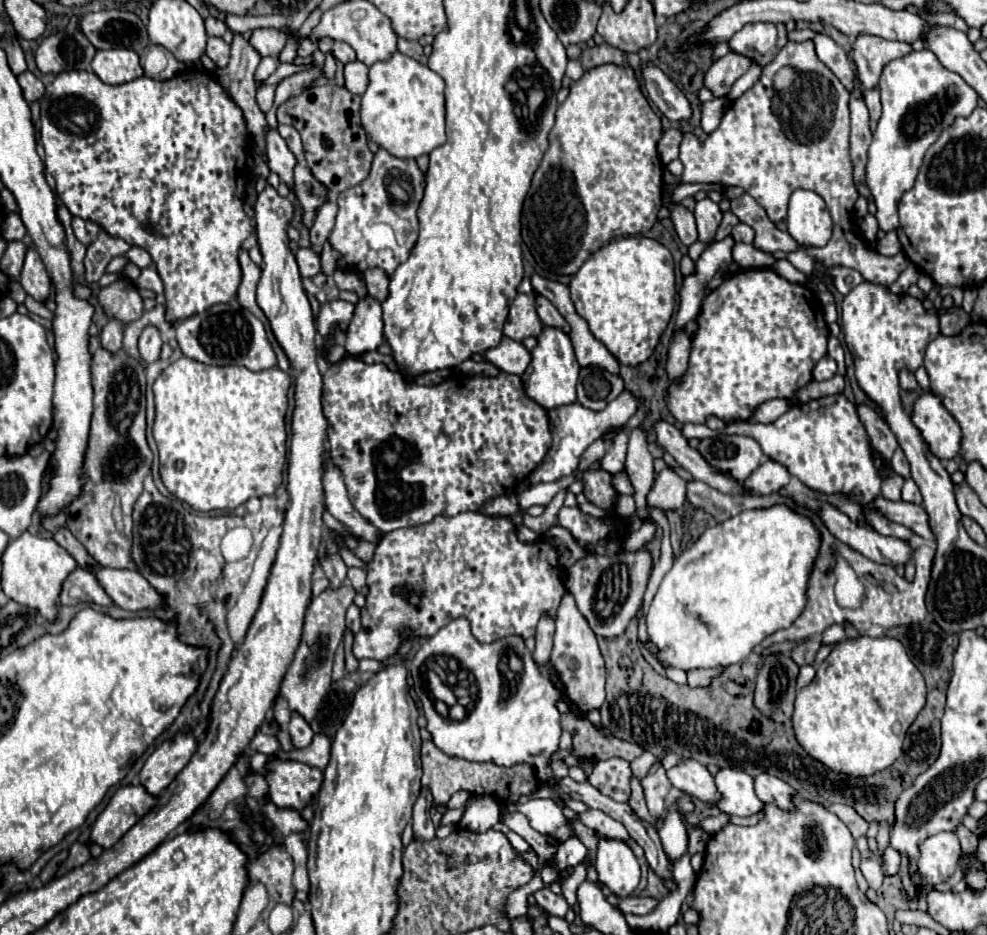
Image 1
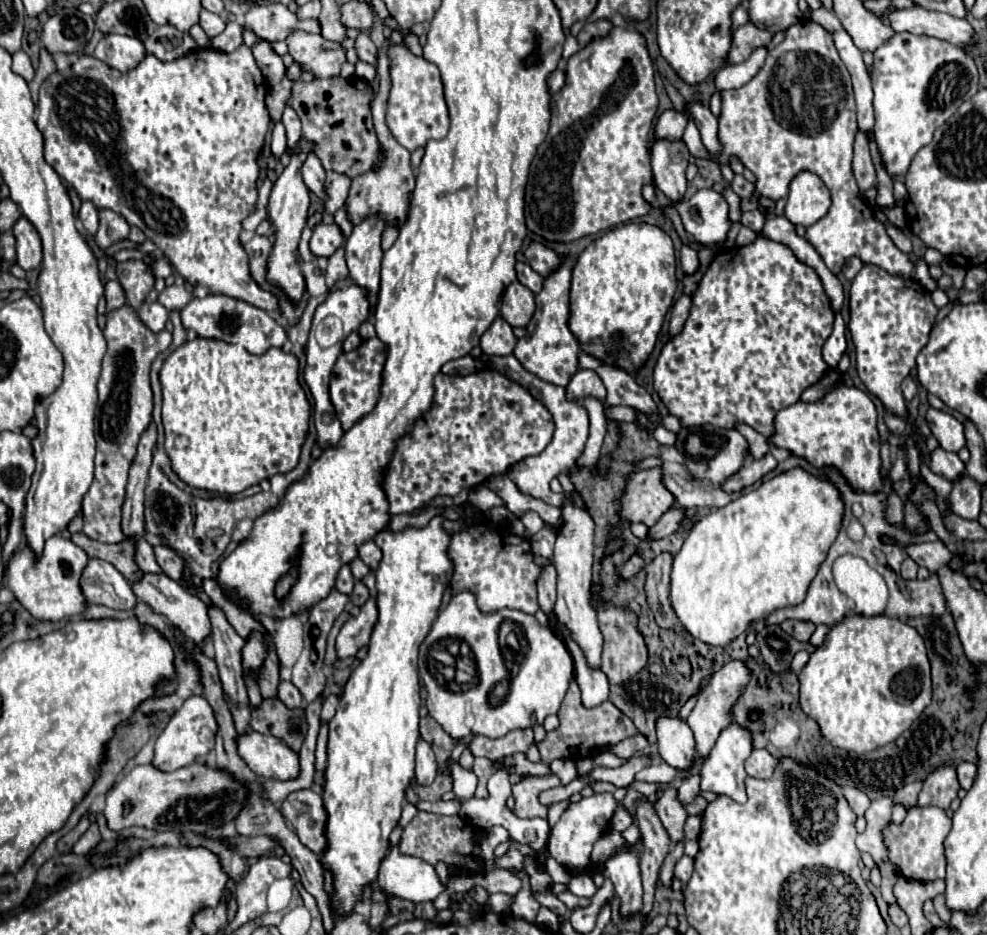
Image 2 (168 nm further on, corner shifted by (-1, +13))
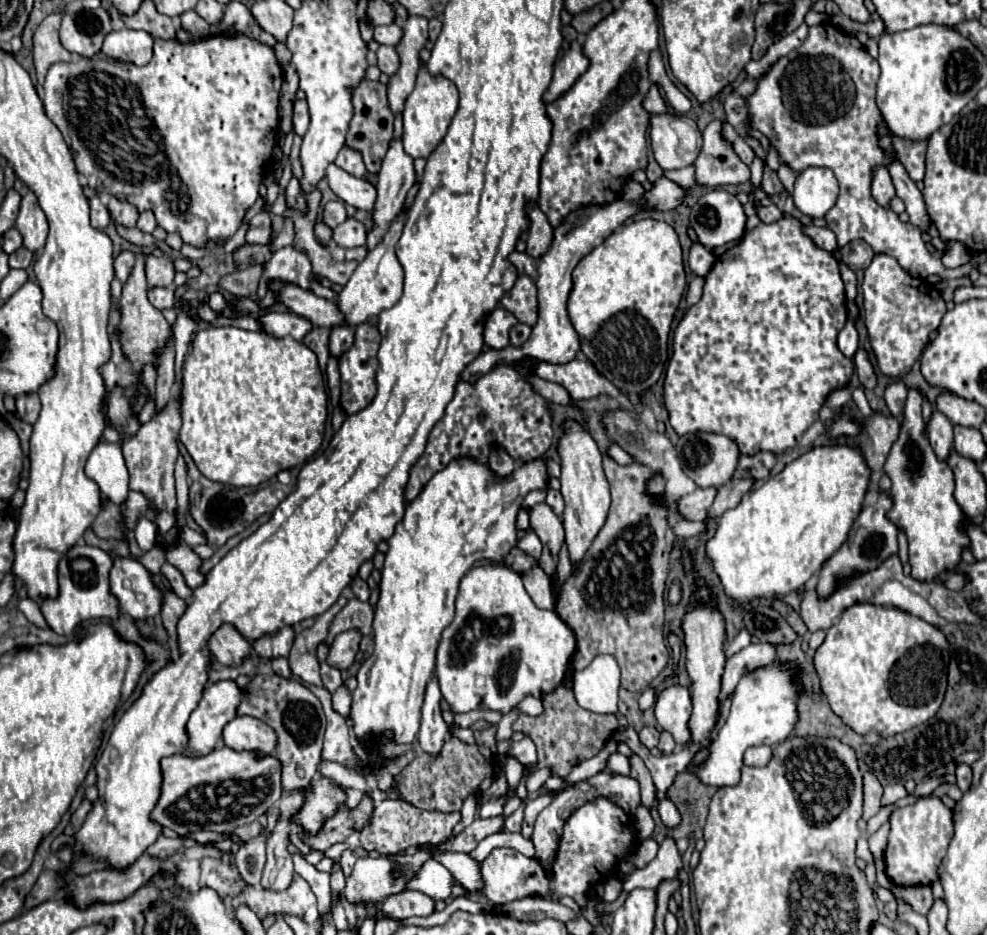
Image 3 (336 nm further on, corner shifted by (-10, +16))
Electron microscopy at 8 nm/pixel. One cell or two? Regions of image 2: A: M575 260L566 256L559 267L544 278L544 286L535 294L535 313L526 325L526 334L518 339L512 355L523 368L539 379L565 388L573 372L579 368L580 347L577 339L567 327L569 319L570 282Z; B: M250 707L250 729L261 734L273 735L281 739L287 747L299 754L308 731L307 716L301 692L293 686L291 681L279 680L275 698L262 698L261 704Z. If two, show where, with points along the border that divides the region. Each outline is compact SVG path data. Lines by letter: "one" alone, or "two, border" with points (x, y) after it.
A: one
B: two, border (276, 695), (286, 706), (304, 706)

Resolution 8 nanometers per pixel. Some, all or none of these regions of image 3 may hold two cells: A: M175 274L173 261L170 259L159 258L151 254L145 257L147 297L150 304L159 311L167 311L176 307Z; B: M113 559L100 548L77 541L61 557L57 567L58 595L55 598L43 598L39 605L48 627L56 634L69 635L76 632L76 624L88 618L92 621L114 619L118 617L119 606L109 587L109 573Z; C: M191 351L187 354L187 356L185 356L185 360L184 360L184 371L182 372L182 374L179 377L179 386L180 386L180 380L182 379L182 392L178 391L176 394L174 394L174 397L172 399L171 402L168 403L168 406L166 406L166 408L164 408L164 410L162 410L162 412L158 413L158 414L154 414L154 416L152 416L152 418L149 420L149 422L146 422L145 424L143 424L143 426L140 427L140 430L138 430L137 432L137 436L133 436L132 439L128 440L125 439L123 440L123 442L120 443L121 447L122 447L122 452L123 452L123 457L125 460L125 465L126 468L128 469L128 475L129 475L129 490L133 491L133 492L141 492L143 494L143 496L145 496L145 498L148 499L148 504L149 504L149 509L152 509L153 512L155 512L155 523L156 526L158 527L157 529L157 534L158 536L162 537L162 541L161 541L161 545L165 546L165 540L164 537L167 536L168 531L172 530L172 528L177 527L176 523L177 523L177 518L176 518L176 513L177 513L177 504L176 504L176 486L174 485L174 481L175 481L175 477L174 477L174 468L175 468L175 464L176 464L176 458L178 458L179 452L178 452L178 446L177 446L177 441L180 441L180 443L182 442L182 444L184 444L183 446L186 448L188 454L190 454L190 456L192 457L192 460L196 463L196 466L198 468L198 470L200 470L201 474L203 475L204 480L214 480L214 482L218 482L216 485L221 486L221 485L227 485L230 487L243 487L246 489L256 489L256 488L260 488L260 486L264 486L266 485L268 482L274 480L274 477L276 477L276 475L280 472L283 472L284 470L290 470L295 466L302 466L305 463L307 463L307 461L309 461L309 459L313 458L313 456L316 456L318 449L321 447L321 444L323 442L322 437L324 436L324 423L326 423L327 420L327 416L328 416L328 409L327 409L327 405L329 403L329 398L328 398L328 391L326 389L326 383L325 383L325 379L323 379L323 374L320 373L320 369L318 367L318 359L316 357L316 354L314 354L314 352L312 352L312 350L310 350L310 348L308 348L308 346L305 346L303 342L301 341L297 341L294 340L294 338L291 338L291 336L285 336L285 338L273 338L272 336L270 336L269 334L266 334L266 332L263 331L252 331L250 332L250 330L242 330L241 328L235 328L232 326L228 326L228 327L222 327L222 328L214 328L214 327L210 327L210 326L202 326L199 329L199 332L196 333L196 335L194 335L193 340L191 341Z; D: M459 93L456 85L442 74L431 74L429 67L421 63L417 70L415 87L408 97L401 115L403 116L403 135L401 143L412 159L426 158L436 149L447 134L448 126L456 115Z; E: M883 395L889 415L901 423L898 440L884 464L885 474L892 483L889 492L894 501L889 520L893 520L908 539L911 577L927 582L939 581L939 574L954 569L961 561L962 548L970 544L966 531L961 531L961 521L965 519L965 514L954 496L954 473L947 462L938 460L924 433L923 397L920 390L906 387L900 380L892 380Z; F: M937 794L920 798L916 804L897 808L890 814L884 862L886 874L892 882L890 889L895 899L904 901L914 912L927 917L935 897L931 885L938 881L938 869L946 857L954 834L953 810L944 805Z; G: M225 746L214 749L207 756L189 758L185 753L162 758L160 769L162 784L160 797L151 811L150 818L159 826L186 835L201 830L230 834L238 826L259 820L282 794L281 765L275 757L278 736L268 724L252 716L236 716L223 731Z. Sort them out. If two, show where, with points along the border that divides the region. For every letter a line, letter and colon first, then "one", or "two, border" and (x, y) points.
A: two, border (175, 288), (153, 287), (147, 291)
B: one
C: two, border (178, 393), (181, 419), (178, 440)
D: one
E: two, border (909, 387), (904, 404), (900, 420)
F: two, border (892, 881), (905, 886), (930, 886)
G: two, border (226, 747), (231, 747), (237, 751), (251, 751), (258, 758), (265, 755), (274, 755)

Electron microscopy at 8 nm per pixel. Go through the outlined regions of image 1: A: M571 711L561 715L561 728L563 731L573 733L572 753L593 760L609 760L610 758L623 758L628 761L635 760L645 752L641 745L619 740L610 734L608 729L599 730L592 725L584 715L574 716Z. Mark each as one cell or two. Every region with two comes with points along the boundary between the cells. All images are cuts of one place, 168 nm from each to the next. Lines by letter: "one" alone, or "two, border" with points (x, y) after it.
A: one

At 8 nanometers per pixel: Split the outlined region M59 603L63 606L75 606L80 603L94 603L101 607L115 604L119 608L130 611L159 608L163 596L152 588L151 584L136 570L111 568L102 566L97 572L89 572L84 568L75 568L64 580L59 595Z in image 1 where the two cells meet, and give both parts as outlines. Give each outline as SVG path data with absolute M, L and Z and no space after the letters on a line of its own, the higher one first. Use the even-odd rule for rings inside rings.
M102 566L94 577L113 604L124 610L139 611L159 608L163 596L136 570Z
M75 568L64 580L59 595L59 603L63 606L75 606L80 603L94 603L101 607L109 606L113 600L109 598L92 572L84 568Z

